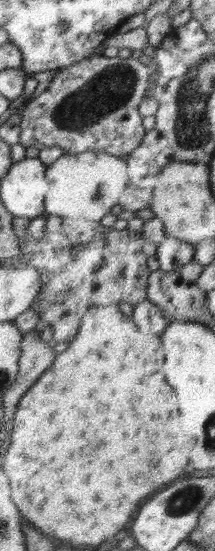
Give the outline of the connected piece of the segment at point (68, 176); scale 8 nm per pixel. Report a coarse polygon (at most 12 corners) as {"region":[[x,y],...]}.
{"region":[[87,151],[45,167],[46,215],[100,221],[129,181],[124,157]]}

